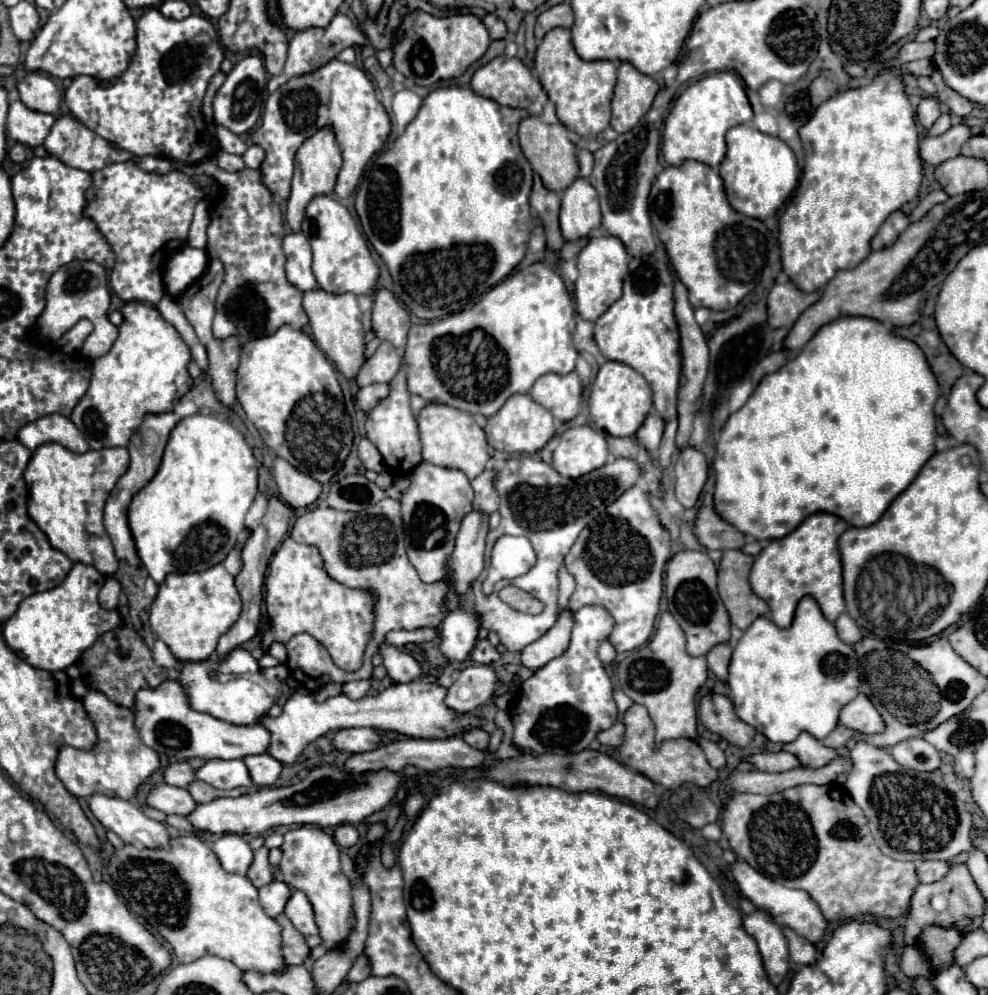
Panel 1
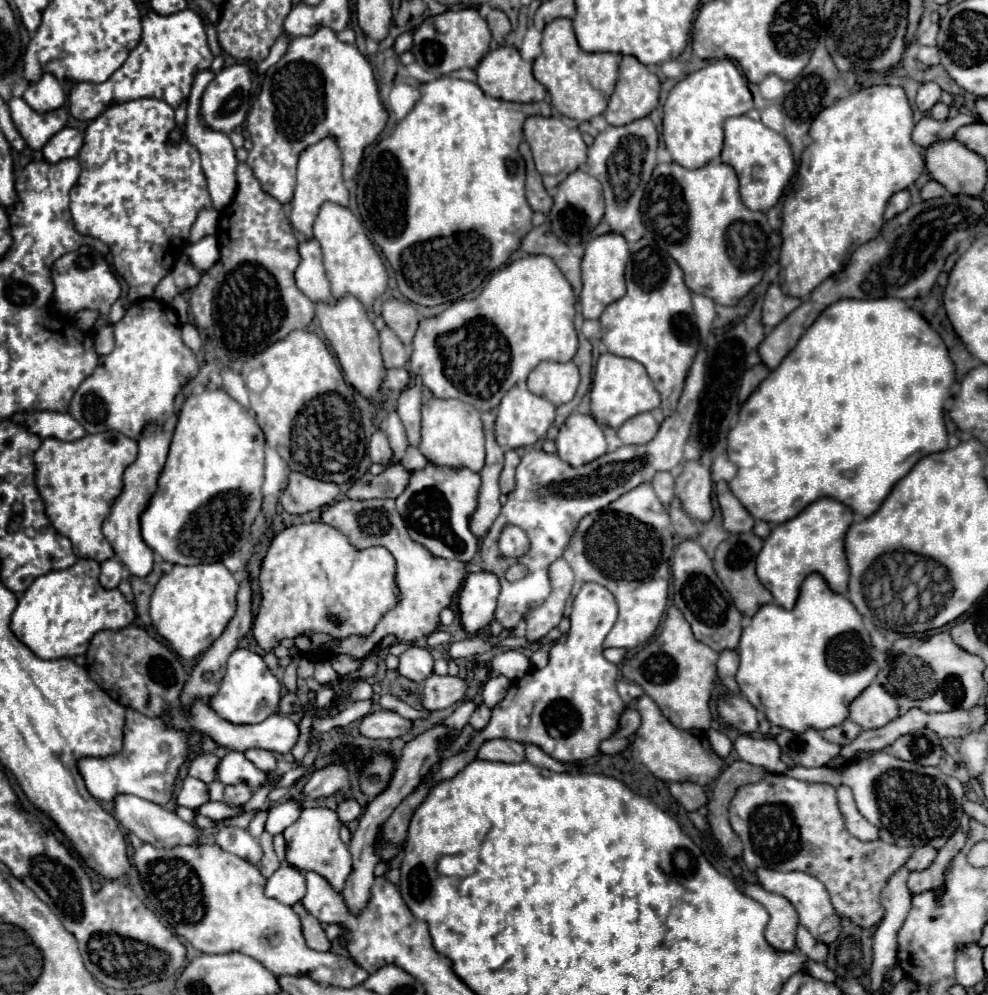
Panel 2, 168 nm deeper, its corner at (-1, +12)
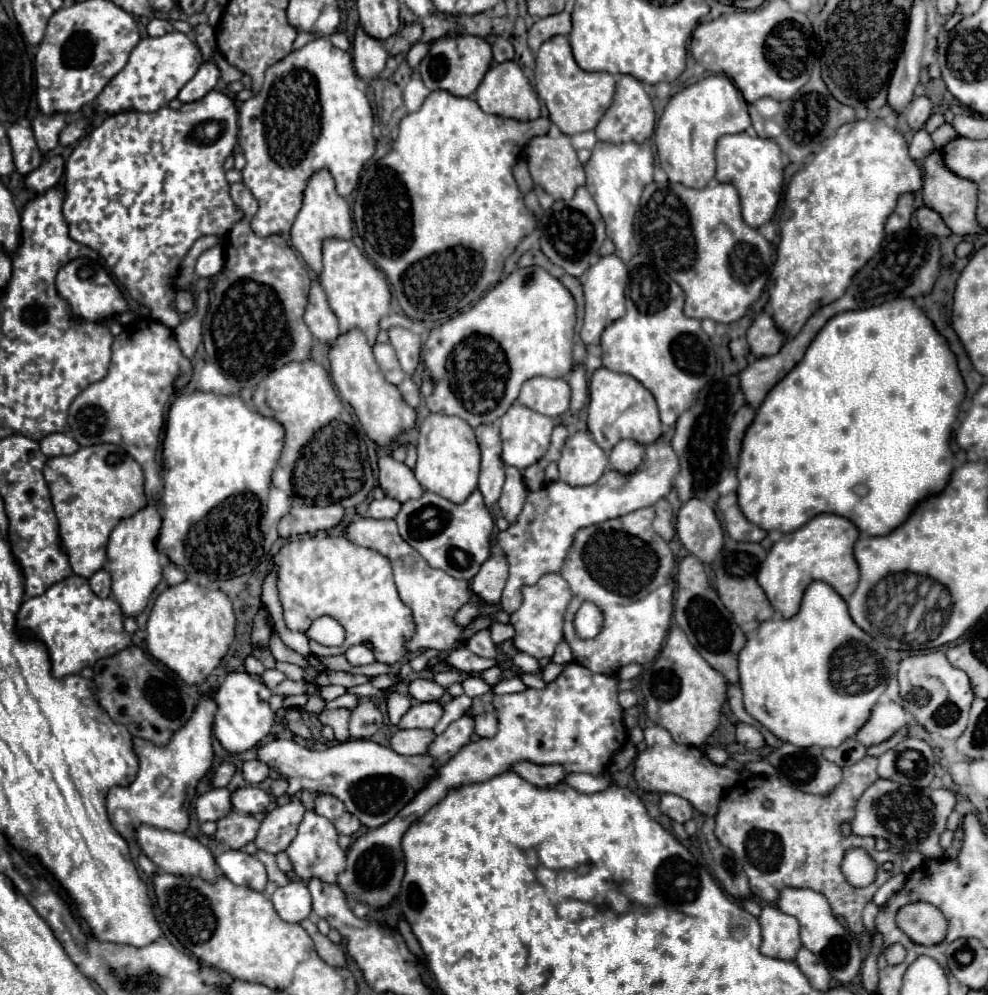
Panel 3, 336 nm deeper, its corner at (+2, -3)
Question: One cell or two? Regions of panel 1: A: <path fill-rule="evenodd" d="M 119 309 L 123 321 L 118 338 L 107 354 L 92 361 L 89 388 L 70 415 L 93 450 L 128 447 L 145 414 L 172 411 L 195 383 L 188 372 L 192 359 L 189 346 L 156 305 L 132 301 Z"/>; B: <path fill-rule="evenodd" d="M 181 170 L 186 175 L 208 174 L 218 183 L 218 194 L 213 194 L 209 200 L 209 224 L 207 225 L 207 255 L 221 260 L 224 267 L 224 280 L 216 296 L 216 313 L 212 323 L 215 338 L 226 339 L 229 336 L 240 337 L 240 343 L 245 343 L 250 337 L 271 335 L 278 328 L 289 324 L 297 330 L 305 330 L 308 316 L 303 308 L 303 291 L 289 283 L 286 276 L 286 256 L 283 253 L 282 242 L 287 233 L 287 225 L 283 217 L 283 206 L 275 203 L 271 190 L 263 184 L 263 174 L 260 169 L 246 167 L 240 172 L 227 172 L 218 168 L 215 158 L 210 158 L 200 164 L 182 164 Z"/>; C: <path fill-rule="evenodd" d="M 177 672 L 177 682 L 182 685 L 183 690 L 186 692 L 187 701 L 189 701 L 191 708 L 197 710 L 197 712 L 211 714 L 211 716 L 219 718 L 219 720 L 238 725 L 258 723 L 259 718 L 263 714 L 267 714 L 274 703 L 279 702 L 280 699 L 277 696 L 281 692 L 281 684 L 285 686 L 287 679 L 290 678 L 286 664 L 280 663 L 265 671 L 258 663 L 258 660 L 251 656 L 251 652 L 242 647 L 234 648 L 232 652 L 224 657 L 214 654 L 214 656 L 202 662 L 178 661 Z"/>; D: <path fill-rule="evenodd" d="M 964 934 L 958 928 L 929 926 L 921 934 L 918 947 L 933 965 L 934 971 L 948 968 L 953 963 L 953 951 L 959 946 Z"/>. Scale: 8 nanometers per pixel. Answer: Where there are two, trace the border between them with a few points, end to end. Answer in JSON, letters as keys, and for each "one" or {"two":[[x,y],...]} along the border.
{"A":"one","B":"one","C":"one","D":"one"}

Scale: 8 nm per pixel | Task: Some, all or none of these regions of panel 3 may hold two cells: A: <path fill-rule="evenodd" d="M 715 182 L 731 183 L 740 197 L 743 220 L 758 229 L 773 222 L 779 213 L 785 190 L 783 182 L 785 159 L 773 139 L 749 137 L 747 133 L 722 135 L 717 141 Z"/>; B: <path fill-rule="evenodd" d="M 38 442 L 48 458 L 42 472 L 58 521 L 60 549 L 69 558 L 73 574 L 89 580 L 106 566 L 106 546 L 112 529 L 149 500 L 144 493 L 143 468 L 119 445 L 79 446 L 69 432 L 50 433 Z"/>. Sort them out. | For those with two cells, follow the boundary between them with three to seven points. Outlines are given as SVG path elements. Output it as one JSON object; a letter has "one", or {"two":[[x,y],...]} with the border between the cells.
{"A":"one","B":{"two":[[80,447],[68,455],[48,458]]}}

